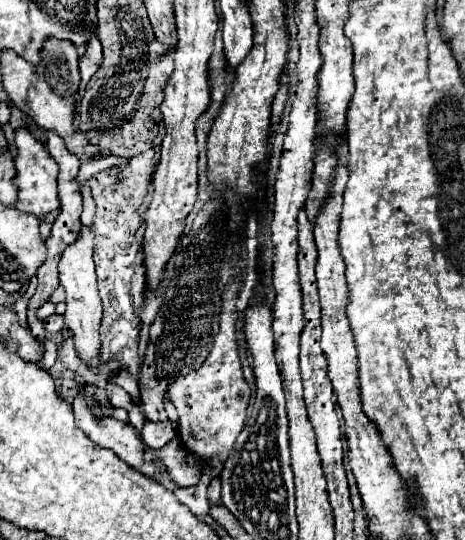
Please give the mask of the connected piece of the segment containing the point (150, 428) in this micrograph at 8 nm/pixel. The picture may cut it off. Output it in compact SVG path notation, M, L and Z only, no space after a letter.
M145 423L143 431L141 431L141 437L151 449L161 449L165 443L169 443L171 439L177 437L177 429L171 423L167 423L167 425L163 425L163 423Z

